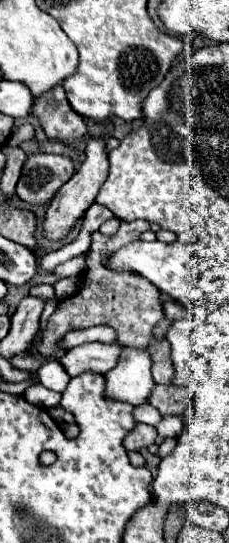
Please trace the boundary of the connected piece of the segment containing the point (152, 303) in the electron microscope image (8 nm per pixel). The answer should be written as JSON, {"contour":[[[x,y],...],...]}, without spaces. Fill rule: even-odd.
{"contour":[[[139,219],[139,221],[131,221],[131,223],[121,221],[117,233],[111,235],[111,237],[107,237],[103,233],[93,233],[91,235],[93,241],[91,241],[89,257],[87,257],[87,275],[91,277],[91,283],[79,295],[59,301],[57,311],[49,317],[47,327],[39,333],[41,335],[41,339],[37,343],[39,353],[43,353],[51,359],[59,359],[63,355],[63,351],[57,349],[57,341],[59,341],[59,337],[63,337],[63,333],[67,333],[69,329],[83,329],[83,327],[93,327],[93,325],[107,323],[119,333],[119,343],[121,345],[143,347],[143,349],[151,351],[153,377],[155,377],[157,383],[167,383],[167,385],[173,383],[175,367],[173,367],[171,357],[169,357],[169,343],[165,339],[155,341],[155,337],[153,337],[155,323],[163,319],[159,289],[155,289],[155,285],[151,285],[149,281],[143,281],[143,277],[137,277],[137,275],[131,275],[131,273],[109,273],[109,269],[103,267],[103,259],[107,255],[111,255],[119,247],[139,239],[139,235],[147,229],[151,229],[151,225],[143,219]]]}

